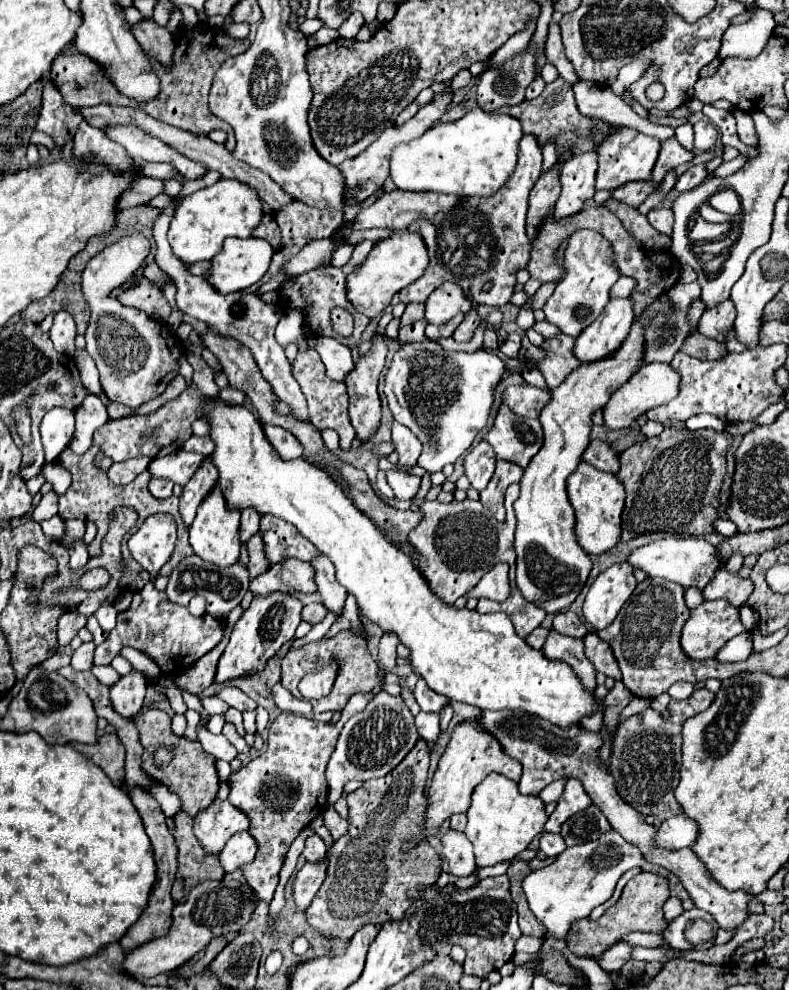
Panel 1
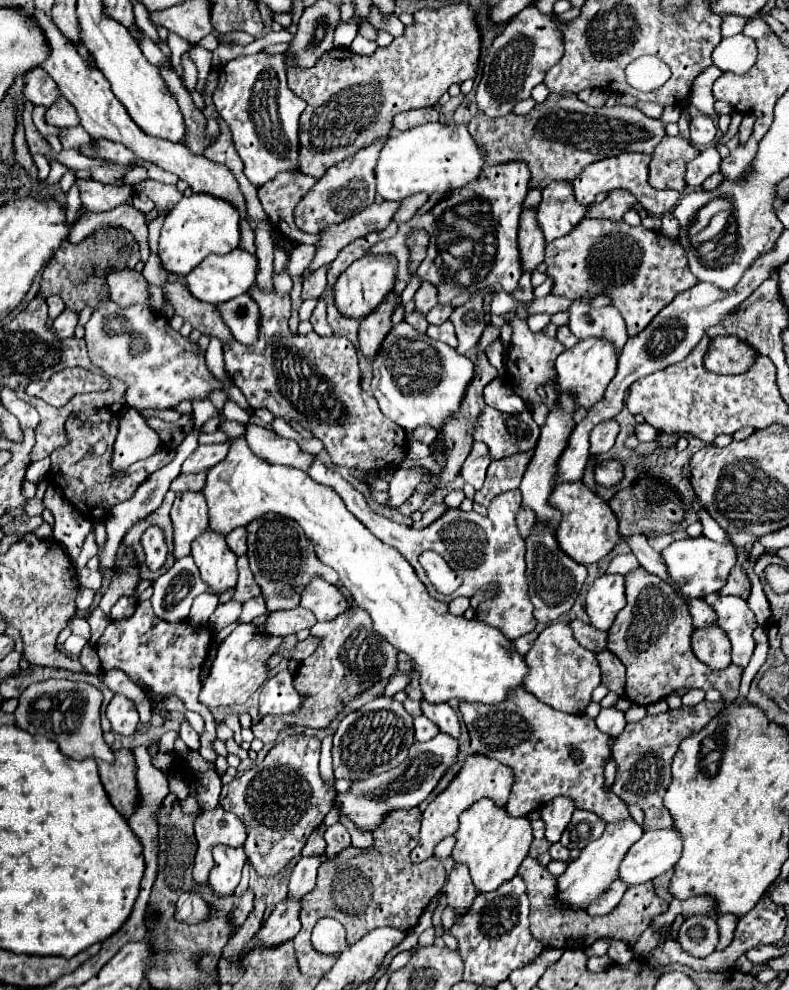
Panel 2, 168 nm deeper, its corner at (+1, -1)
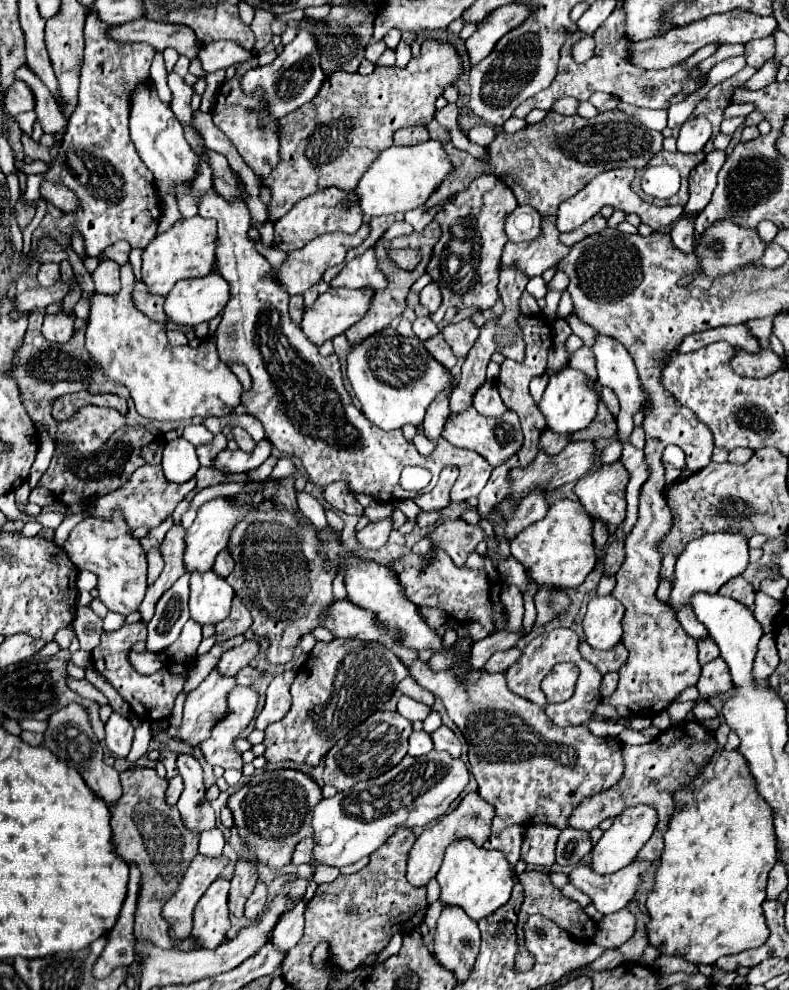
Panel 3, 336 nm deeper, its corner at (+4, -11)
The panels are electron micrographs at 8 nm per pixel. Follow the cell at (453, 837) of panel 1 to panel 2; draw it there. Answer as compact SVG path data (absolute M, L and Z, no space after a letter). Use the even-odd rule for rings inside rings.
M456 864L446 882L446 900L448 900L448 906L456 914L456 922L460 920L460 916L466 914L466 910L470 910L476 894L478 892L474 890L468 868L464 864Z

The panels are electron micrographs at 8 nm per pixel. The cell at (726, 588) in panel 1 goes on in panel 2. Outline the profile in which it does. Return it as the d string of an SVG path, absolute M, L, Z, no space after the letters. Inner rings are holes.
M734 566L726 586L720 590L720 594L732 594L732 596L740 596L740 598L748 598L750 596L750 580L746 576L746 570L742 566Z

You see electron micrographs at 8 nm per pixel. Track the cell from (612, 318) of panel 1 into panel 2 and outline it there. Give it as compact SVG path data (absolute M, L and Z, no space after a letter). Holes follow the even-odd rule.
M598 338L580 340L574 348L564 350L556 358L556 374L558 374L556 376L556 384L558 384L558 392L572 396L576 400L576 404L586 408L586 410L592 408L602 398L602 394L606 392L606 386L614 378L616 362L618 362L618 356L614 354L612 344L602 342Z

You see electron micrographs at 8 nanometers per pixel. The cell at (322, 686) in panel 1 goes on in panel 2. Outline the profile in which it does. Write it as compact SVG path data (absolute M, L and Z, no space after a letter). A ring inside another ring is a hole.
M354 606L346 614L340 614L330 624L316 624L310 628L310 636L316 636L318 648L312 656L298 664L294 674L294 688L302 698L298 714L286 716L264 716L258 724L252 726L252 732L264 744L274 744L276 736L286 726L306 726L306 728L328 728L330 722L344 710L348 702L368 692L374 684L390 680L398 670L398 650L390 642L382 640L380 634L374 634L370 616L366 610Z

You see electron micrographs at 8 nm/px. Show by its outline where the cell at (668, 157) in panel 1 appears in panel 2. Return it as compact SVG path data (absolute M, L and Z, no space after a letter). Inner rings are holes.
M664 136L656 150L652 152L652 160L648 166L648 182L652 188L664 190L686 190L684 170L690 160L698 156L698 150L682 136Z

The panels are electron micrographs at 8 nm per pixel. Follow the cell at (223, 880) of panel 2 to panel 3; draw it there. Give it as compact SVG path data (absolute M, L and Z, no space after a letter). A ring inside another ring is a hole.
M217 878L203 898L199 900L195 914L193 914L193 936L199 940L203 948L217 948L231 926L229 922L229 908L227 908L227 898L229 898L229 878Z

